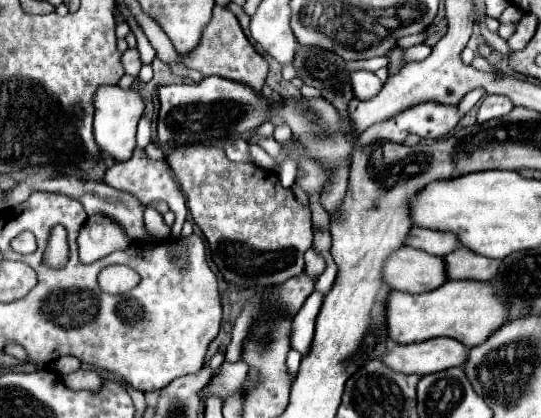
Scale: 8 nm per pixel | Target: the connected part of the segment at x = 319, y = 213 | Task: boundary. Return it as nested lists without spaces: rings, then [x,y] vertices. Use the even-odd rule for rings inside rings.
[[[311,194],[311,214],[313,214],[313,228],[327,232],[327,212],[319,202],[319,194]]]

